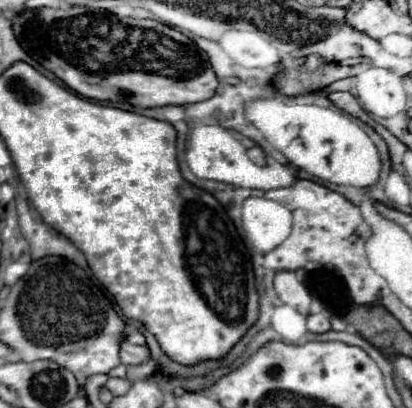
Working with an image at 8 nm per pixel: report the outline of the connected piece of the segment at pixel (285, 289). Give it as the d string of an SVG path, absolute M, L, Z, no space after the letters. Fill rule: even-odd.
M280 271L274 279L274 289L276 289L276 295L280 297L282 303L298 309L304 317L310 315L310 293L308 289L298 281L296 273L292 271Z

